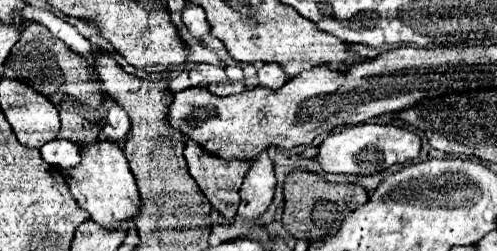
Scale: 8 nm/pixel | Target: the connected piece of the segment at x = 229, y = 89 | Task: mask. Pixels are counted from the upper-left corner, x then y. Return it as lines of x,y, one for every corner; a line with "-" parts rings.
221,83
221,85
209,85
207,91
213,93
213,95
221,95
221,97
227,97
227,95
237,95
245,89
243,83

